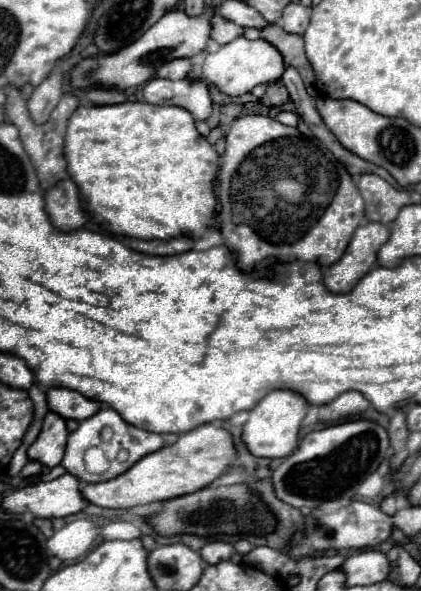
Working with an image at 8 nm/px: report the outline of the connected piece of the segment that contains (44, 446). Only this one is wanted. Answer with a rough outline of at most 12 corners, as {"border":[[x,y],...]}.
{"border":[[47,413],[27,449],[31,461],[55,467],[67,441],[65,421]]}

